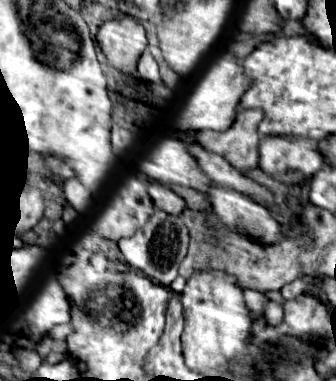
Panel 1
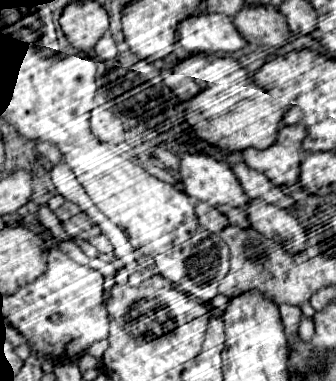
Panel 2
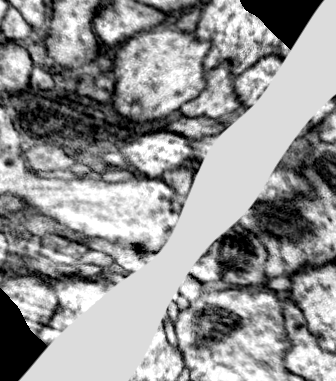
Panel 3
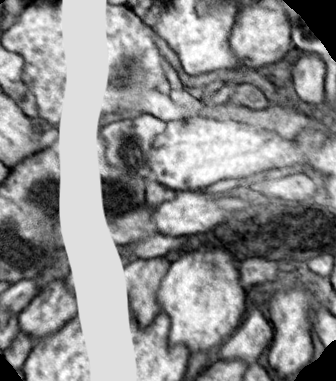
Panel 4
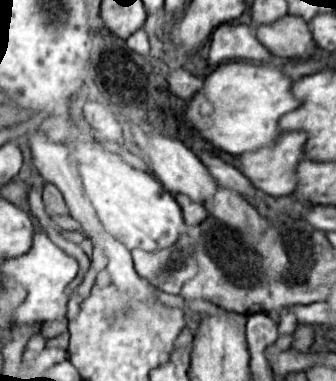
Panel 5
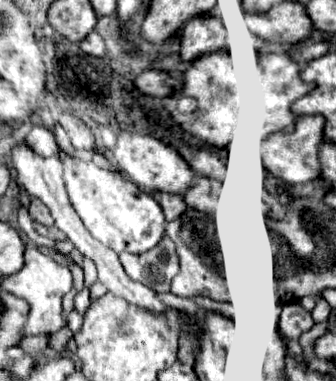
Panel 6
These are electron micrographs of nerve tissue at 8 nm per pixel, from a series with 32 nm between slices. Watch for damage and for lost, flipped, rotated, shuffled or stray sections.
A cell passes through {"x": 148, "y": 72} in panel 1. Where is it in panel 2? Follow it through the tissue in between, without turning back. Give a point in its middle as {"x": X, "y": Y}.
{"x": 107, "y": 49}

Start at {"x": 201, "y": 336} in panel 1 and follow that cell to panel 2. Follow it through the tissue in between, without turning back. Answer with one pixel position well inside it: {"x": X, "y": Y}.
{"x": 255, "y": 360}

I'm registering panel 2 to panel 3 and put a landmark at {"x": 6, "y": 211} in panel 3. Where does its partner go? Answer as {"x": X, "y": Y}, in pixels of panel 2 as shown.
{"x": 47, "y": 157}

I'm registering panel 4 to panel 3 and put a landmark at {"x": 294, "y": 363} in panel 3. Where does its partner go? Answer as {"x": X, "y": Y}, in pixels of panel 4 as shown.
{"x": 17, "y": 61}

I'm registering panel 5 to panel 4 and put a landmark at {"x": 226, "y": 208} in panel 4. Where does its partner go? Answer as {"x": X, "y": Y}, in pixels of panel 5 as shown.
{"x": 151, "y": 145}

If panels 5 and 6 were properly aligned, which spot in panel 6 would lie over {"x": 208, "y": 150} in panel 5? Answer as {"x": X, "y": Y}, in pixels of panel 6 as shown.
{"x": 192, "y": 146}

